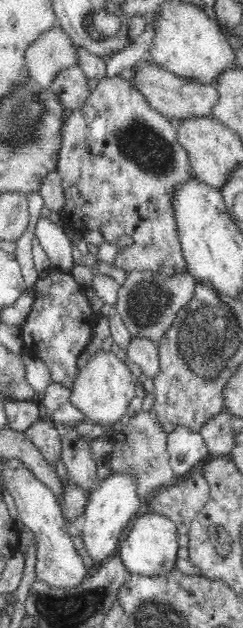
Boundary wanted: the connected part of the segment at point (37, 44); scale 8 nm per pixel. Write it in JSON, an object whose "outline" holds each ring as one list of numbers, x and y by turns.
{"outline":[[57,24,40,34,28,47,25,64,36,88,50,88,57,73,79,65,77,47,68,33]]}

